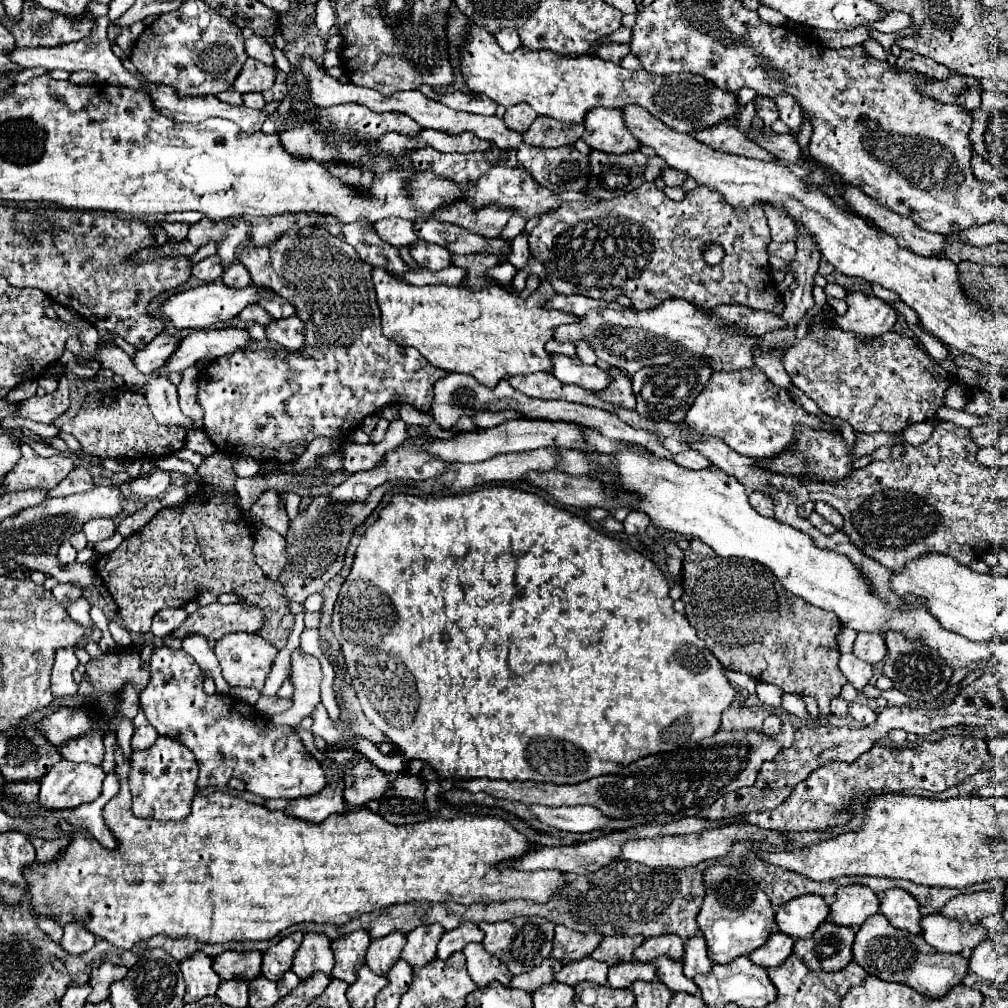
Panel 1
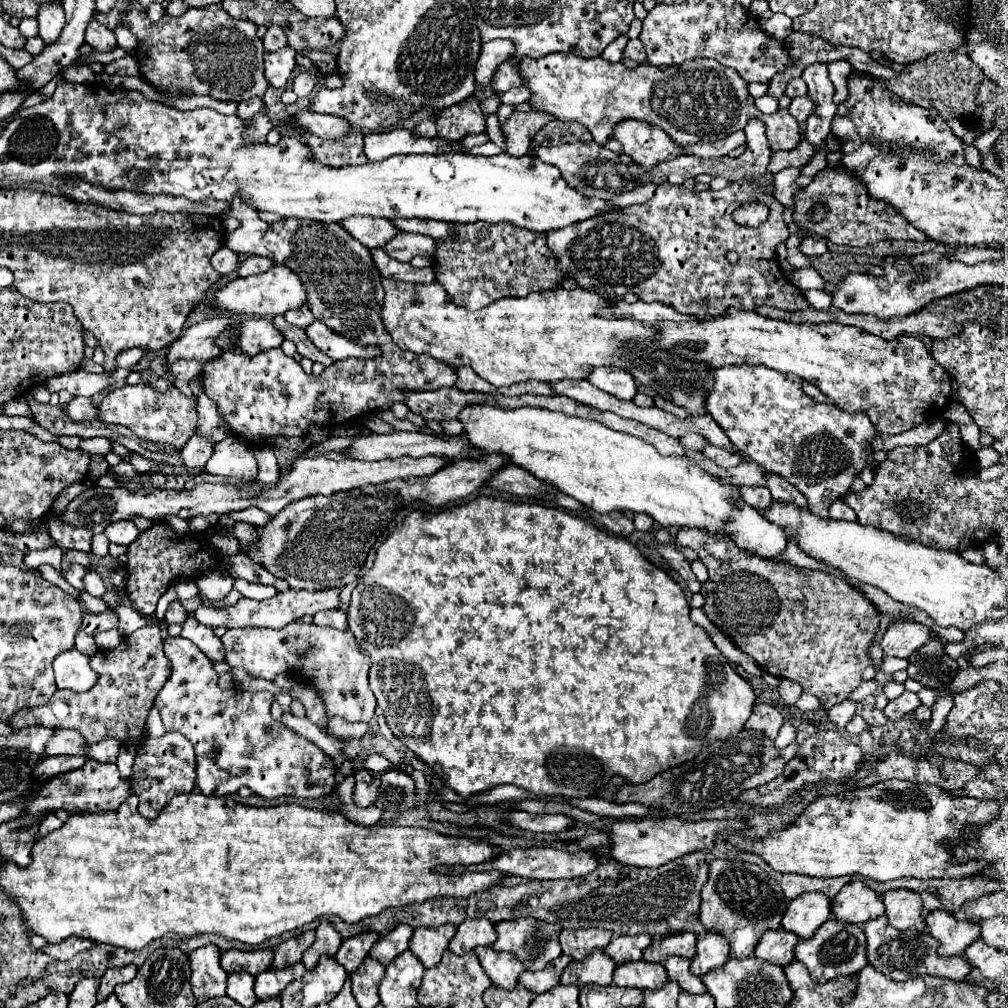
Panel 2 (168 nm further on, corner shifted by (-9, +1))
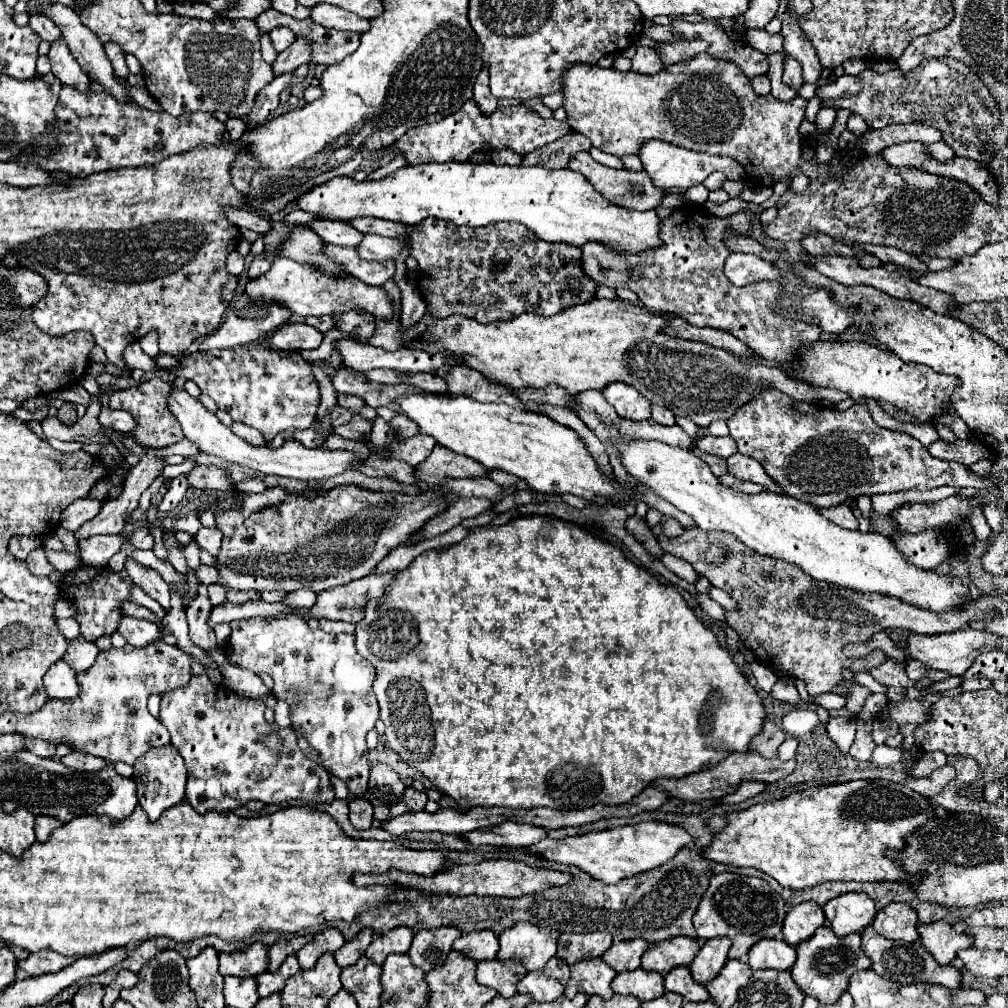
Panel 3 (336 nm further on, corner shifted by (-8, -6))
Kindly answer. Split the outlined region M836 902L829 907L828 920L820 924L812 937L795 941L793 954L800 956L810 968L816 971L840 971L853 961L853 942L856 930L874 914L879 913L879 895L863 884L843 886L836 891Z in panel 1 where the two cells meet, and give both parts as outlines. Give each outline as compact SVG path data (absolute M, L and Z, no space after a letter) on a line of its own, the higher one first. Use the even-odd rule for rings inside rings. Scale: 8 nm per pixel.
M863 884L843 886L836 891L836 902L829 907L828 920L855 930L879 913L879 895Z
M825 921L812 937L795 941L793 954L816 971L840 971L853 961L856 930Z

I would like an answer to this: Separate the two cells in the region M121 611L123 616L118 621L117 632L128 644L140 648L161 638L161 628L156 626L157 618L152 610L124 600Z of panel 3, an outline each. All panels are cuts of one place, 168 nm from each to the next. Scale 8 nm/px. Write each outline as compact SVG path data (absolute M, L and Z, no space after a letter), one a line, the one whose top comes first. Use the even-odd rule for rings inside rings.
M129 600L121 602L121 611L123 615L130 615L132 617L148 619L155 623L157 622L157 618L152 610Z
M123 615L118 621L117 632L128 644L140 648L161 638L161 628L156 625L148 619Z

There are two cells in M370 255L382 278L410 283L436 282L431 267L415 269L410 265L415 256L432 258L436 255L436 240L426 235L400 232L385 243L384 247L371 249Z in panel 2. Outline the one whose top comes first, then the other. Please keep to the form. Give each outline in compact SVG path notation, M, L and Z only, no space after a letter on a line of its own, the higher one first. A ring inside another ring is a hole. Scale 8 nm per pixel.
M400 232L382 247L386 255L401 263L410 263L415 256L436 255L436 240L417 233Z
M382 248L371 249L370 255L382 278L393 278L410 283L436 282L435 272L431 267L415 269L410 263L401 263L401 261L391 259Z

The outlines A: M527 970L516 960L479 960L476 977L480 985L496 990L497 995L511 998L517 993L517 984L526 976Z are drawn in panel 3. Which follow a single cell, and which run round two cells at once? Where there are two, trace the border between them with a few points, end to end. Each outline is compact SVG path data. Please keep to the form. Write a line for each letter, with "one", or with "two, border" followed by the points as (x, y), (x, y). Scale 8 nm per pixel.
A: one

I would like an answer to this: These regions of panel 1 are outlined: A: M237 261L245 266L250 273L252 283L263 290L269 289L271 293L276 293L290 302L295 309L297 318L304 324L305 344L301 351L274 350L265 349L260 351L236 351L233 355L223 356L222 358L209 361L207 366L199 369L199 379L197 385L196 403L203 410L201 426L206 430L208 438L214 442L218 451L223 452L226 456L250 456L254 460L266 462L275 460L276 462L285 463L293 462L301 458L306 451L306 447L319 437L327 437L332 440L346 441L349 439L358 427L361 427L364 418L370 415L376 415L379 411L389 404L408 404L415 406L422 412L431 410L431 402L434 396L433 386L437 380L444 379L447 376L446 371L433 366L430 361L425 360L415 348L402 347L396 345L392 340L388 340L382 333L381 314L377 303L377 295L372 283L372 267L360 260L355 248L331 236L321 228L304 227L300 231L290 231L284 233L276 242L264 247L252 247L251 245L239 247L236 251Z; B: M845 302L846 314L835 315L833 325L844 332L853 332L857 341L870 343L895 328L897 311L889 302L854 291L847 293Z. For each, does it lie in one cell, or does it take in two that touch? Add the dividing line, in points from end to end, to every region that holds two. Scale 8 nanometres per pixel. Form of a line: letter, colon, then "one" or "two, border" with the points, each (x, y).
A: one
B: one

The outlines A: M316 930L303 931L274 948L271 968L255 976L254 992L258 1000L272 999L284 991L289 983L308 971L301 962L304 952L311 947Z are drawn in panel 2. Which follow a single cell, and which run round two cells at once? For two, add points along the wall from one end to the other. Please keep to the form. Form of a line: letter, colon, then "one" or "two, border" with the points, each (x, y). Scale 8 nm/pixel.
A: two, border (300, 962), (294, 962), (289, 966), (279, 969), (270, 968)

